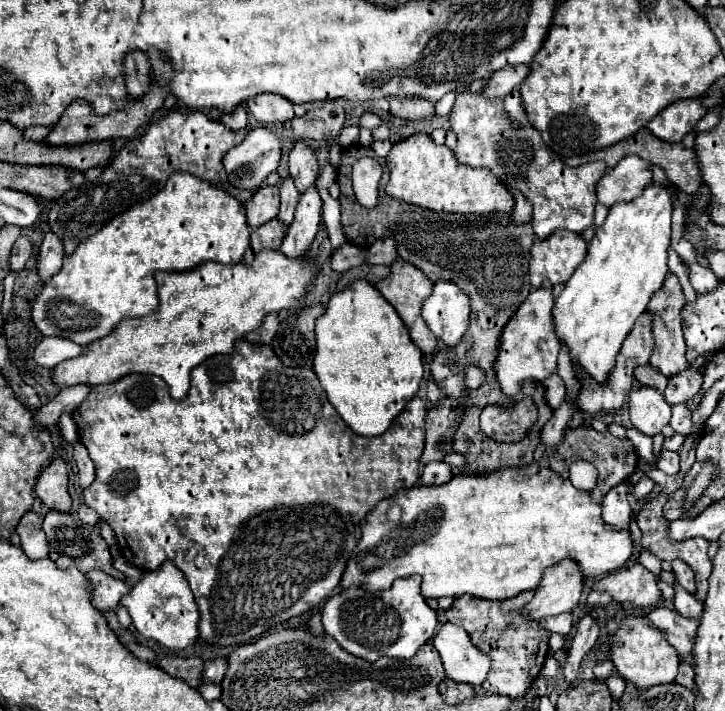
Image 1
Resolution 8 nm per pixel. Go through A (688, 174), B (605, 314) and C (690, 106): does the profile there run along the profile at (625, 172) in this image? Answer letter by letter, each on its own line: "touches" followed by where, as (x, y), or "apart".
A: touches (631, 154)
B: touches (634, 197)
C: apart

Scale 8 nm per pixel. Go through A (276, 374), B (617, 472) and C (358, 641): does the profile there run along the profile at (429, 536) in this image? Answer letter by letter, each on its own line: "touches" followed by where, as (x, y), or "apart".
A: touches (385, 498)
B: touches (594, 499)
C: touches (391, 585)

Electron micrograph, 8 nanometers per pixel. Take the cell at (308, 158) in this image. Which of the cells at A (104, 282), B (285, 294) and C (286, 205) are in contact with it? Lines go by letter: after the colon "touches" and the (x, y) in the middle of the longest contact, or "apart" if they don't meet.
A: apart
B: apart
C: touches (294, 184)

